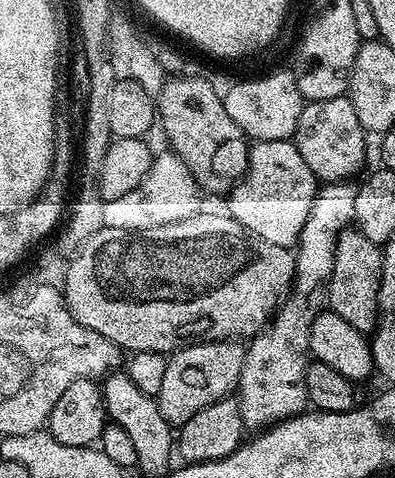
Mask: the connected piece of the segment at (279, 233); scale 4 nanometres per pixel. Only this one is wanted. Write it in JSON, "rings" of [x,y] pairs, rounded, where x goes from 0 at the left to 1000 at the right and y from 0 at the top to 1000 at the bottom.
{"rings":[[[653,293],[633,308],[630,345],[618,368],[592,387],[590,400],[577,404],[577,450],[605,464],[625,483],[641,485],[676,506],[696,506],[696,515],[739,521],[767,481],[767,464],[777,464],[777,448],[787,448],[792,416],[803,412],[808,379],[787,364],[787,347],[767,339],[767,322],[757,322],[752,303],[739,293]]]}

